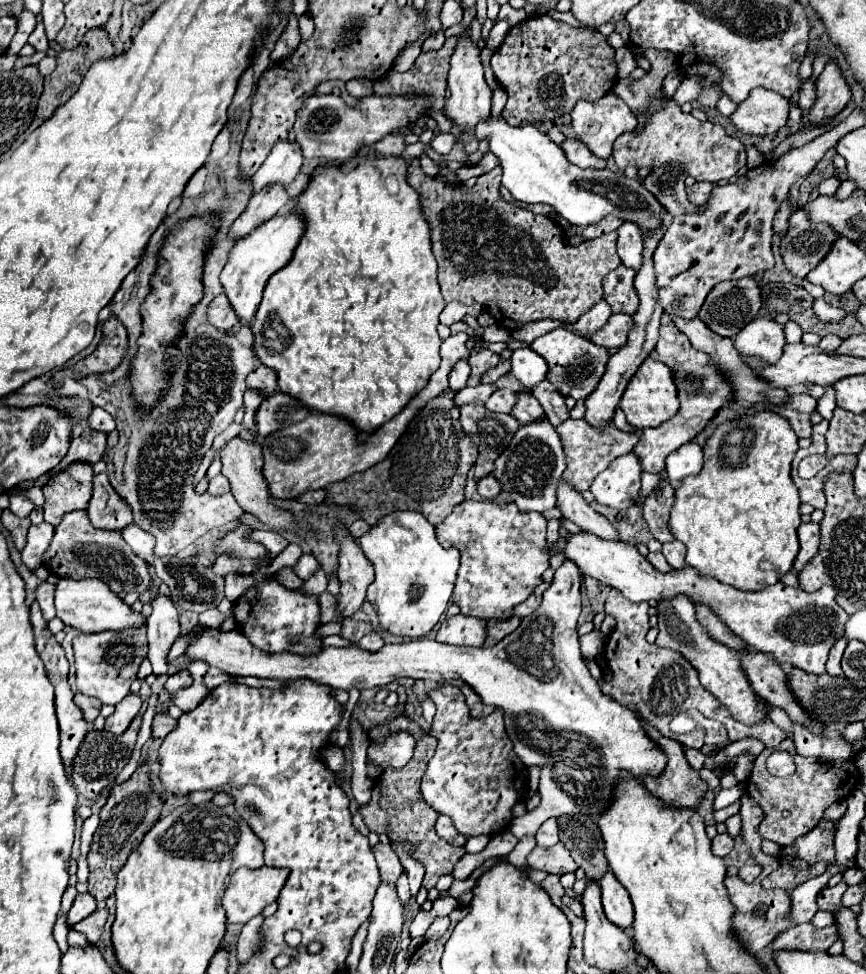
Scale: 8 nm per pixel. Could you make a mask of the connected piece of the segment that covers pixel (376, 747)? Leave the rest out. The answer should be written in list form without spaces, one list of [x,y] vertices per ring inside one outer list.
[[[393,732],[391,736],[387,736],[383,742],[371,742],[369,748],[367,748],[367,762],[377,766],[379,768],[379,774],[385,770],[385,768],[403,768],[411,756],[413,756],[413,748],[415,748],[415,740],[409,732]]]

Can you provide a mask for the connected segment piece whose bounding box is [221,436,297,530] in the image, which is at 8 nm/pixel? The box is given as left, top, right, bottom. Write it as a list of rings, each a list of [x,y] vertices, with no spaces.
[[[231,438],[223,448],[221,448],[221,460],[223,460],[223,476],[231,482],[231,494],[235,496],[237,504],[257,516],[263,524],[271,528],[283,528],[283,530],[297,530],[291,512],[279,510],[271,504],[271,494],[267,492],[267,482],[263,480],[261,468],[263,468],[263,458],[261,458],[261,446],[259,442],[243,440],[243,438]]]

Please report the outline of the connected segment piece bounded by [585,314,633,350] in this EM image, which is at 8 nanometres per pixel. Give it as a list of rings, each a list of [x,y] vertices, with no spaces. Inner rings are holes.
[[[611,314],[611,318],[607,320],[607,324],[597,330],[597,332],[587,332],[585,336],[605,348],[621,348],[627,342],[627,332],[631,330],[631,316],[627,314]]]

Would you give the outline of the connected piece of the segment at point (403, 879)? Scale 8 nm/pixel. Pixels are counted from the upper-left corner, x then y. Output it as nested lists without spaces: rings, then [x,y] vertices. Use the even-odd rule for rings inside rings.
[[[403,870],[403,876],[399,876],[399,880],[397,880],[397,892],[399,892],[399,898],[403,900],[403,904],[407,906],[411,894],[409,894],[409,882],[407,882],[407,874],[405,874],[405,870]]]

